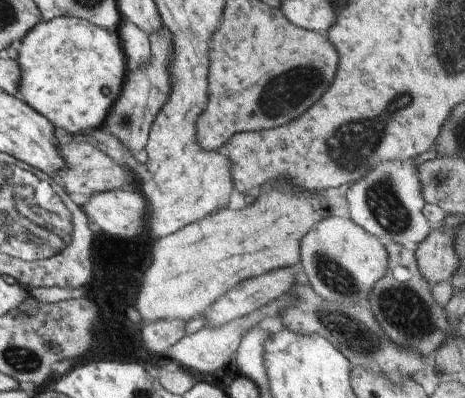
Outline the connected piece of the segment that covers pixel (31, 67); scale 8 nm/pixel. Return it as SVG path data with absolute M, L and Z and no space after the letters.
M61 16L49 21L41 20L21 41L17 64L21 70L18 97L33 110L47 118L56 128L65 128L69 134L80 134L103 126L109 110L121 94L128 69L127 58L117 31L94 25L85 18Z

